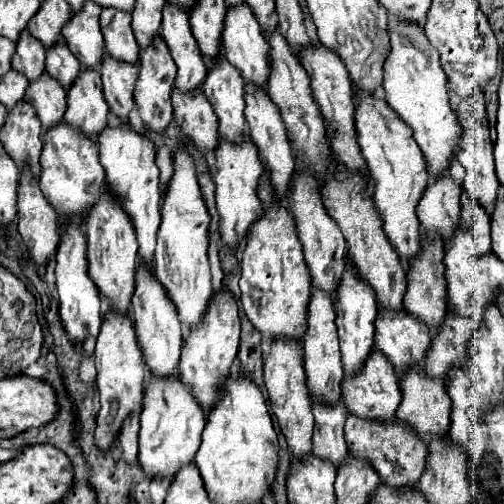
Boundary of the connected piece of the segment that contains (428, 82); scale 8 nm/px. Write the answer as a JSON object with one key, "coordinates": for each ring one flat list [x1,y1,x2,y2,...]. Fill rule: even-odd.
{"coordinates":[[394,22,388,30,388,36,390,54,386,58,386,74,382,82,386,102,412,128,414,140,426,158,428,174,436,178,450,166,452,156,458,152,460,138,460,124,454,110,450,108,446,90,446,74,440,68,438,54,432,50,432,44,428,42,422,26,416,26,414,22]]}

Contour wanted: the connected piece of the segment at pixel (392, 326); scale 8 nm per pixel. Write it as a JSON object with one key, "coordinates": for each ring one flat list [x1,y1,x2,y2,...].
{"coordinates":[[378,310,374,344,394,364,396,372,406,372,412,364,424,360,430,346,430,330,420,318,412,318,408,310,400,314,380,314]]}

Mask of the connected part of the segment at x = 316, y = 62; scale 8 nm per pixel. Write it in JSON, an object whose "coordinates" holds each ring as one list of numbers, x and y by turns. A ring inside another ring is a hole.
{"coordinates":[[312,44,310,48,302,48,300,50,300,62,302,62,302,66,306,68,306,72,312,78,312,92,314,92,314,98,316,98,316,102,320,106,320,112,322,112,322,118,324,118,324,126,330,132,334,132,332,148,336,150,336,156,346,164,346,168,360,170,364,174,364,178,370,180,366,160,362,158,360,146,356,142,352,82,348,78,348,70,344,70,344,62,340,62,340,58,336,58,336,54,332,54,332,50,328,50,322,44]]}

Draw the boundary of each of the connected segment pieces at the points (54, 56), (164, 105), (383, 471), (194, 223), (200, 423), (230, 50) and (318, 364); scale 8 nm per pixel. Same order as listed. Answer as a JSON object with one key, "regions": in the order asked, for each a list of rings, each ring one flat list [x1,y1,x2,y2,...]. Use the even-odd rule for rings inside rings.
{"regions":[[[56,42,52,50,46,50,46,72,54,76,66,90,70,88,70,84,80,72,80,62,68,50,66,42]],[[156,36,152,40,152,46,146,46,140,50,138,80,136,80,136,90,134,90,134,100,140,106,140,116,142,116,144,124,154,132,162,132,162,128,166,128,172,120,170,92,174,88,174,78,176,78,176,64,170,58,170,52,168,52,162,36]],[[348,414,346,420,346,442,354,456,368,458,374,470,380,474,380,480,388,486,400,488,400,486,416,486,422,472,424,472,424,458,426,458,426,446,404,426,404,422,364,422,364,418,356,418,356,414]],[[184,144,174,154,174,176,170,178,164,200,162,200,162,222,158,230,158,244,154,252,154,268,158,280,166,286,168,296,178,306,180,322,184,332,198,326,202,320,208,298,212,296,212,276,210,276,210,264,206,256,208,248,208,224,210,216,206,212,200,186,196,180,196,166]],[[176,374,176,382,164,382,164,378,150,378,148,388,144,392,144,408,142,408,142,430,140,430,140,454,138,460,144,472,154,476,164,476,168,480,174,474,194,460,194,454,200,446,200,434,204,430,206,418,204,408,192,398,188,386,184,386,180,374]],[[246,2,240,6,228,8,228,14,224,16,224,34,222,34,222,52,224,56,242,72,246,82,254,82,258,86,266,86,270,76,270,64,268,64,268,44,262,36,262,30]],[[312,290,312,298,308,302,308,330,304,334,304,368,312,398,320,398,332,404,340,400,340,382,344,378,334,320,336,320,336,312,332,302,328,302,328,296,320,294,318,290]]]}

